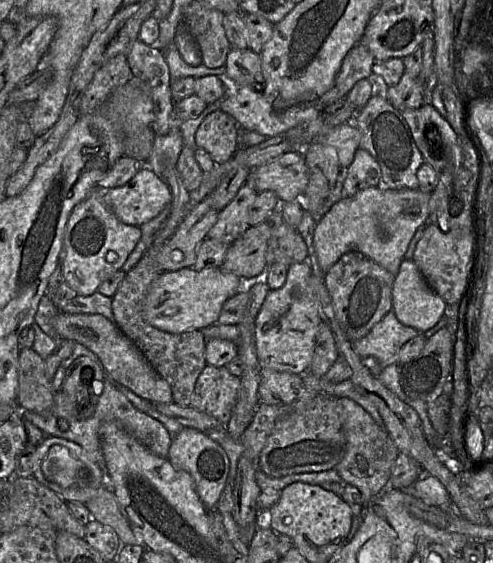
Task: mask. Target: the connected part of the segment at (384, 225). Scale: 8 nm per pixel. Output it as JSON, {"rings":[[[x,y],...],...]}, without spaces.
{"rings":[[[370,187],[350,198],[342,198],[329,209],[316,225],[314,247],[321,270],[326,273],[343,254],[357,251],[396,276],[418,227],[430,216],[430,199],[431,193],[425,193],[419,189],[379,187]]]}

